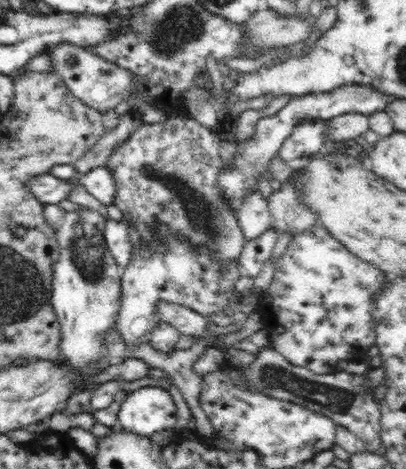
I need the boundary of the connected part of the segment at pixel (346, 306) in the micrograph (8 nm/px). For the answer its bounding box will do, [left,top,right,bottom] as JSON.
[258,224,385,375]

